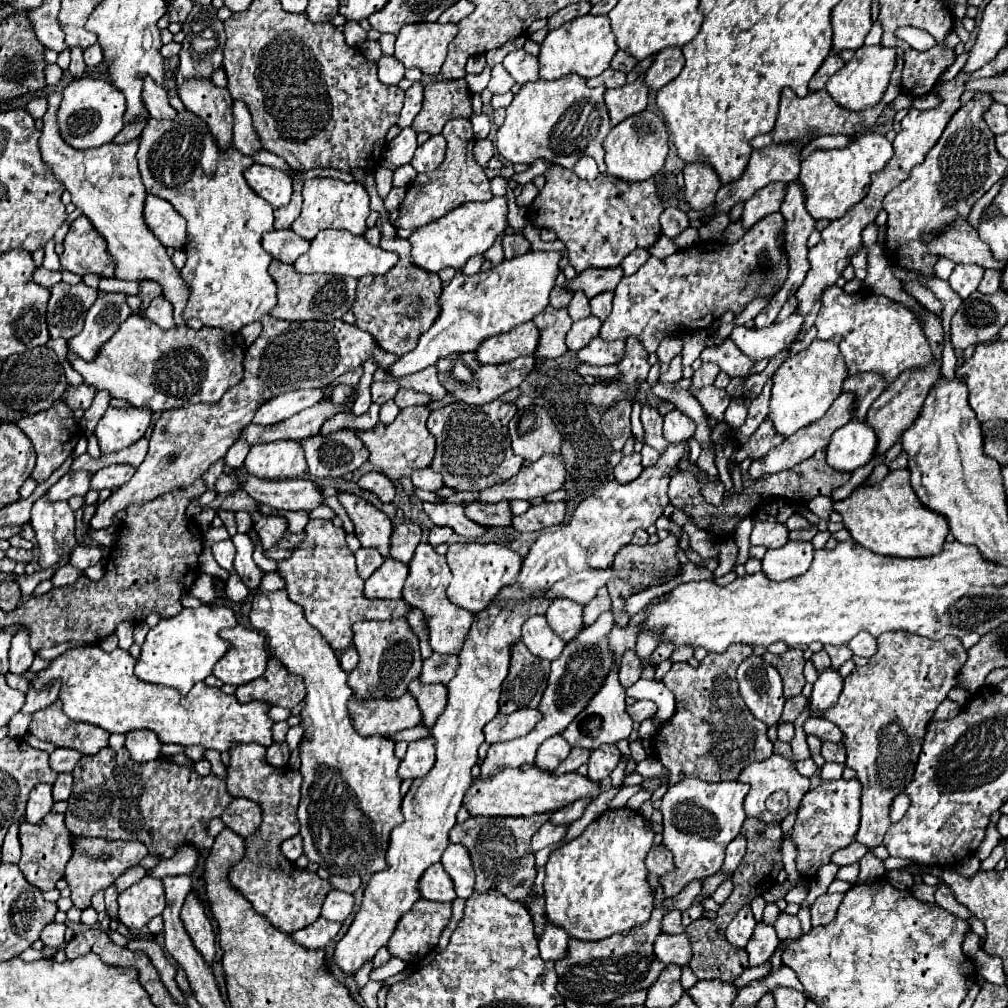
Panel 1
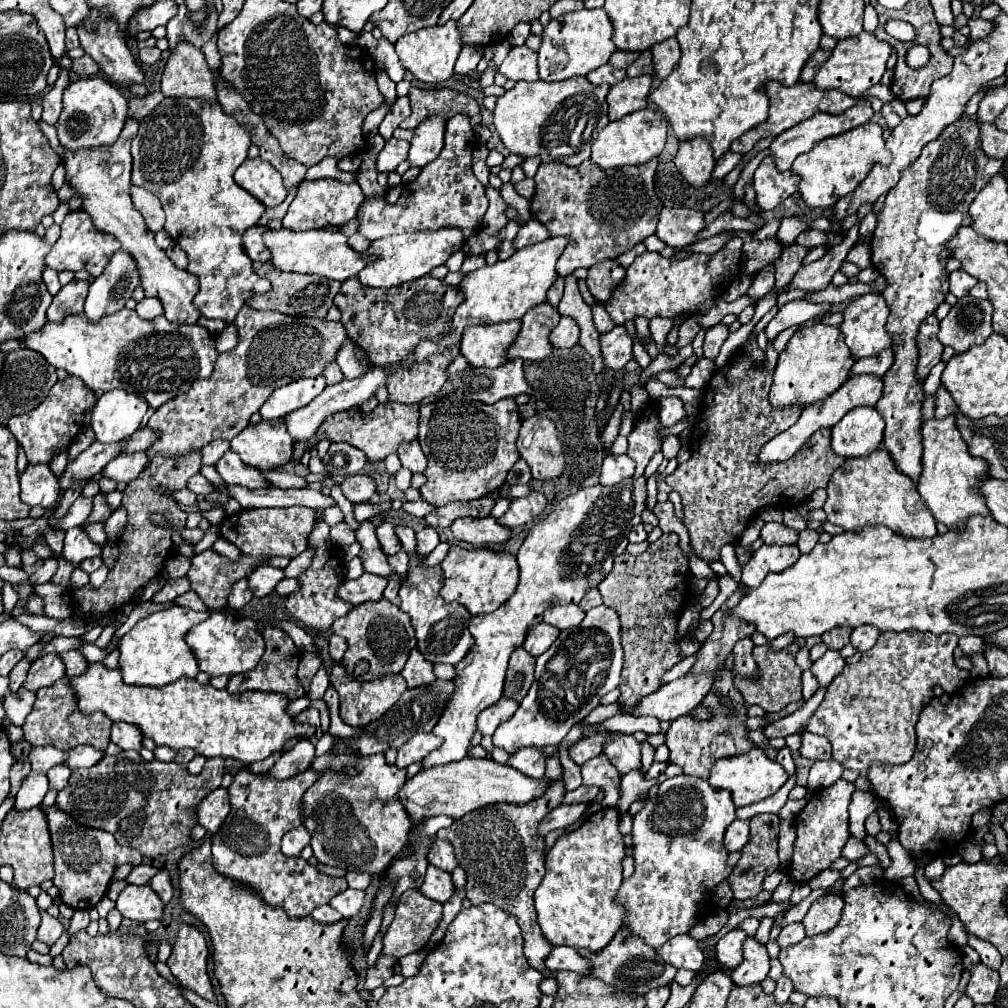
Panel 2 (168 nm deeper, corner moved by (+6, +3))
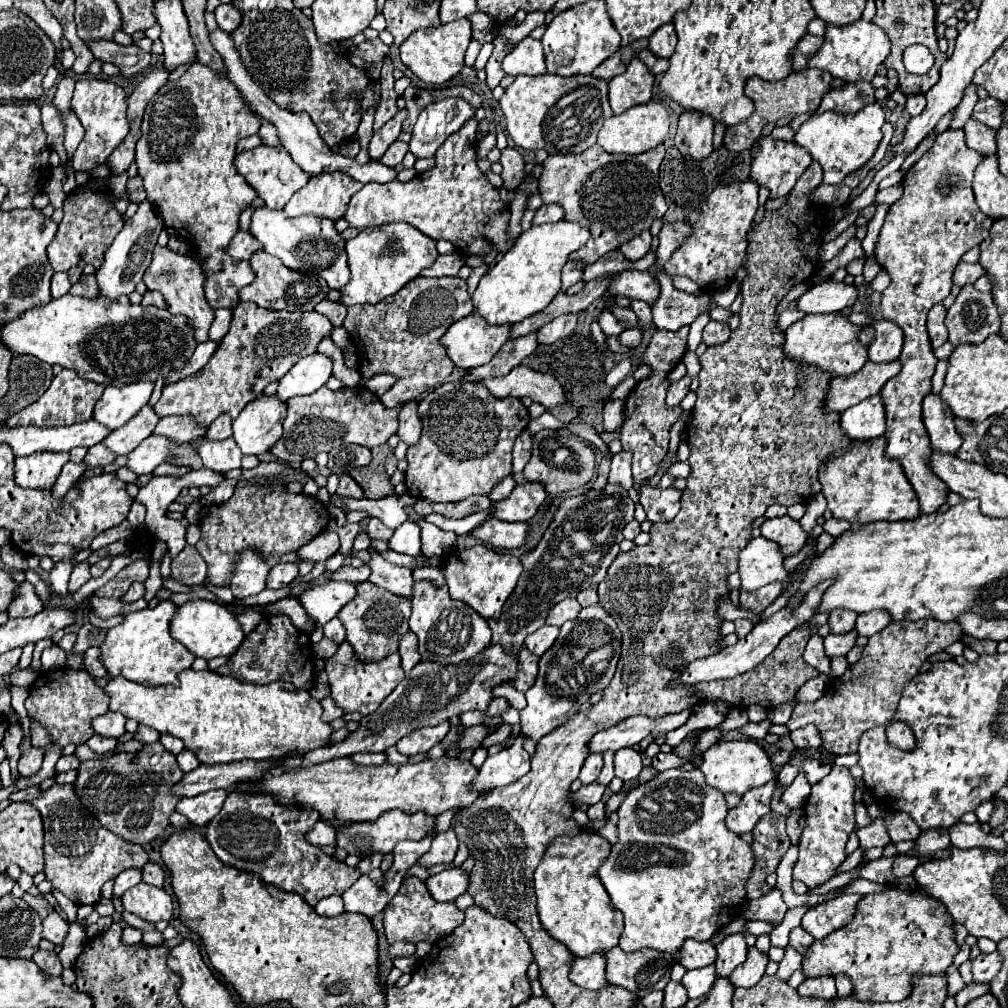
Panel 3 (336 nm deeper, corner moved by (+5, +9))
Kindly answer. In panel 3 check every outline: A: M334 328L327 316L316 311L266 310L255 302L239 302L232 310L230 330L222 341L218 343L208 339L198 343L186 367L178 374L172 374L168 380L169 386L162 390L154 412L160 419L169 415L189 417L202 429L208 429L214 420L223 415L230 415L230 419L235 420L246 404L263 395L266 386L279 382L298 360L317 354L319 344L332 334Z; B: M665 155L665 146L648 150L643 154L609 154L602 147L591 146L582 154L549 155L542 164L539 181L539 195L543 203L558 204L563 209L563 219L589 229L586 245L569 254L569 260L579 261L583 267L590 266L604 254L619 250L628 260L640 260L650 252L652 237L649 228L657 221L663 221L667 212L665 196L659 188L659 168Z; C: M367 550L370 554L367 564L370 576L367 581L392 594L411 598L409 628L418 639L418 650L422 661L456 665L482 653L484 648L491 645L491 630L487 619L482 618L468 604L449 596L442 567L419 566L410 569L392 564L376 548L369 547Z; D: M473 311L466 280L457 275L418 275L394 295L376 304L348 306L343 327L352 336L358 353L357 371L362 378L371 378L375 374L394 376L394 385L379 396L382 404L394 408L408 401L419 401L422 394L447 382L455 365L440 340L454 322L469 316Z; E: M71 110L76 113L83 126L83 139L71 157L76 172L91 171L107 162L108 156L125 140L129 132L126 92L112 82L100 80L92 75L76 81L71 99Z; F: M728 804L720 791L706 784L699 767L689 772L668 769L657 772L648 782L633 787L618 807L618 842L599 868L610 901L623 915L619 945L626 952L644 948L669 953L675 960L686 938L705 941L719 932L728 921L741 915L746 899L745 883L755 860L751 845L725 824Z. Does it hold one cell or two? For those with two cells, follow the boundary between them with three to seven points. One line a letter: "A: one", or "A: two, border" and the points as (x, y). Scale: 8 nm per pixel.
A: two, border (219, 343), (205, 364), (195, 373), (169, 383)
B: two, border (648, 230), (643, 230), (632, 239), (626, 241), (620, 248)
C: two, border (444, 585), (439, 586), (429, 579), (418, 580), (411, 588), (411, 597)
D: one
E: one
F: one

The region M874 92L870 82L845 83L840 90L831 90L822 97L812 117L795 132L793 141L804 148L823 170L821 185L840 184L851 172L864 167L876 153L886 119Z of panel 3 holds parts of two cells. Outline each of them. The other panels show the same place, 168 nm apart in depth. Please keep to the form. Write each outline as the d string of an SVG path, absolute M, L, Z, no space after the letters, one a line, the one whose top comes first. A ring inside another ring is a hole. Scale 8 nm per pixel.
M870 82L845 83L840 90L833 89L822 97L822 101L818 109L815 109L812 117L824 114L824 112L838 115L857 114L868 104L877 102L874 92L875 89Z
M877 102L868 104L857 114L838 115L824 112L811 117L795 132L793 141L810 154L813 161L818 162L823 170L821 185L837 185L855 170L861 169L876 153L882 141L882 125L884 125L885 112L882 105Z

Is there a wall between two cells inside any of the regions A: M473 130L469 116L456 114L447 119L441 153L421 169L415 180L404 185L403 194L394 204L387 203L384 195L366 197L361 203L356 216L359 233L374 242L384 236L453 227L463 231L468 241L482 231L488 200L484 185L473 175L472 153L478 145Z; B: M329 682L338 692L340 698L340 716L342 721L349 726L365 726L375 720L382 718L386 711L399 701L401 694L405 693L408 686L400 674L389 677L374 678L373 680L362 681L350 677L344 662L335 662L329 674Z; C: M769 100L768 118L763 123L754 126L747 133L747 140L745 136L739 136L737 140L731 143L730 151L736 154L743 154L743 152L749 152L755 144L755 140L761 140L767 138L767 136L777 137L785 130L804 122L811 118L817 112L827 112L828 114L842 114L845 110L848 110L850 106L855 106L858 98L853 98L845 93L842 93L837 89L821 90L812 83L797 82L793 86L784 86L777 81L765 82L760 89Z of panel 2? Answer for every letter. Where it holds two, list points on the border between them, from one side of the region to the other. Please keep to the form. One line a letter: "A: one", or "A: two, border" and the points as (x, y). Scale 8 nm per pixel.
A: one
B: one
C: one

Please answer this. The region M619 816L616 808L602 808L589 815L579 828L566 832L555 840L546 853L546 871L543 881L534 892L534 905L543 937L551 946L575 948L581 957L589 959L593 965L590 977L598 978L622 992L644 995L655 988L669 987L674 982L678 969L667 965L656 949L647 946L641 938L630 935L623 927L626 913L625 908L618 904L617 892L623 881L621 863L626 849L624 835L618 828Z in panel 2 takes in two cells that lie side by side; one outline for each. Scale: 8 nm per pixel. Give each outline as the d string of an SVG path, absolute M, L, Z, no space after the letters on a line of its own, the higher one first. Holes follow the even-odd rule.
M602 808L589 815L580 827L562 834L546 853L545 875L534 892L534 905L537 921L543 937L551 946L570 946L575 950L585 949L599 953L613 940L615 933L623 927L625 908L618 904L617 892L623 881L623 858L625 844L623 834L618 828L620 820L616 808Z
M624 927L615 933L611 943L603 951L599 953L592 953L585 949L578 951L581 957L589 959L593 965L590 977L598 978L622 992L644 995L655 988L669 987L678 972L675 967L667 965L661 955L657 954L656 949L647 946L641 938L630 935Z

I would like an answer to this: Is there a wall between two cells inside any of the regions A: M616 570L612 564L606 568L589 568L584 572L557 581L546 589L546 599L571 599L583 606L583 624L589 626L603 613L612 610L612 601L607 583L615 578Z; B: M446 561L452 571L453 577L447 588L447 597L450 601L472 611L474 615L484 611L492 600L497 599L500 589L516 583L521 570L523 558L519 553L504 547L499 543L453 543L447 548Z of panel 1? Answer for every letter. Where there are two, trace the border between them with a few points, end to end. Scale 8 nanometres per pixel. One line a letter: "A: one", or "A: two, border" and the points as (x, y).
A: two, border (606, 586), (604, 585), (583, 606)
B: one

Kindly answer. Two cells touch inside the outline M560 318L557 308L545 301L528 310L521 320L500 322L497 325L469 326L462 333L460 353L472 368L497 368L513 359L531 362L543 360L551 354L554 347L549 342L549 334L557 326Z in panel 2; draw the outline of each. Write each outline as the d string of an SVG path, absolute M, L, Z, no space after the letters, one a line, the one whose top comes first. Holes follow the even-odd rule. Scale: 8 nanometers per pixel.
M547 301L528 310L521 319L516 340L507 349L507 361L520 359L534 362L547 358L554 347L549 342L549 334L560 318L557 308Z
M521 320L497 325L469 326L462 333L460 353L472 368L497 368L507 361L507 349L516 340Z

